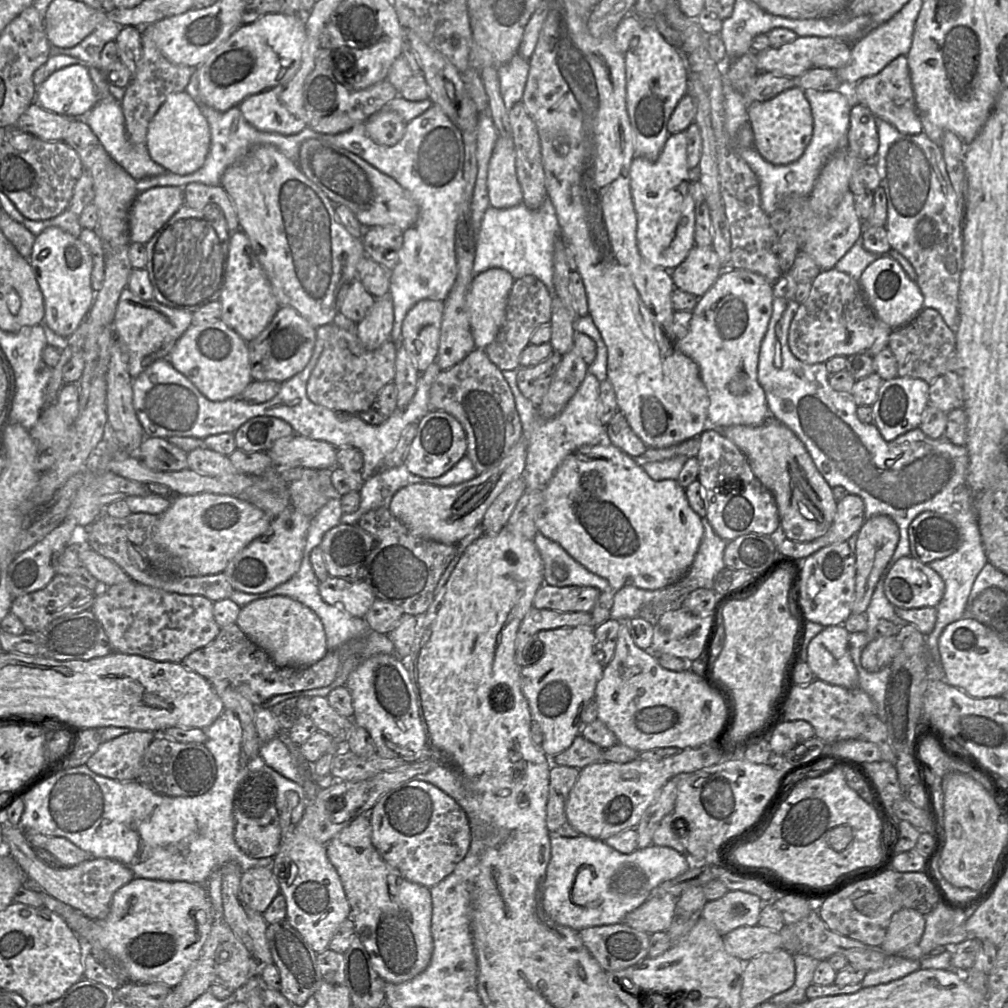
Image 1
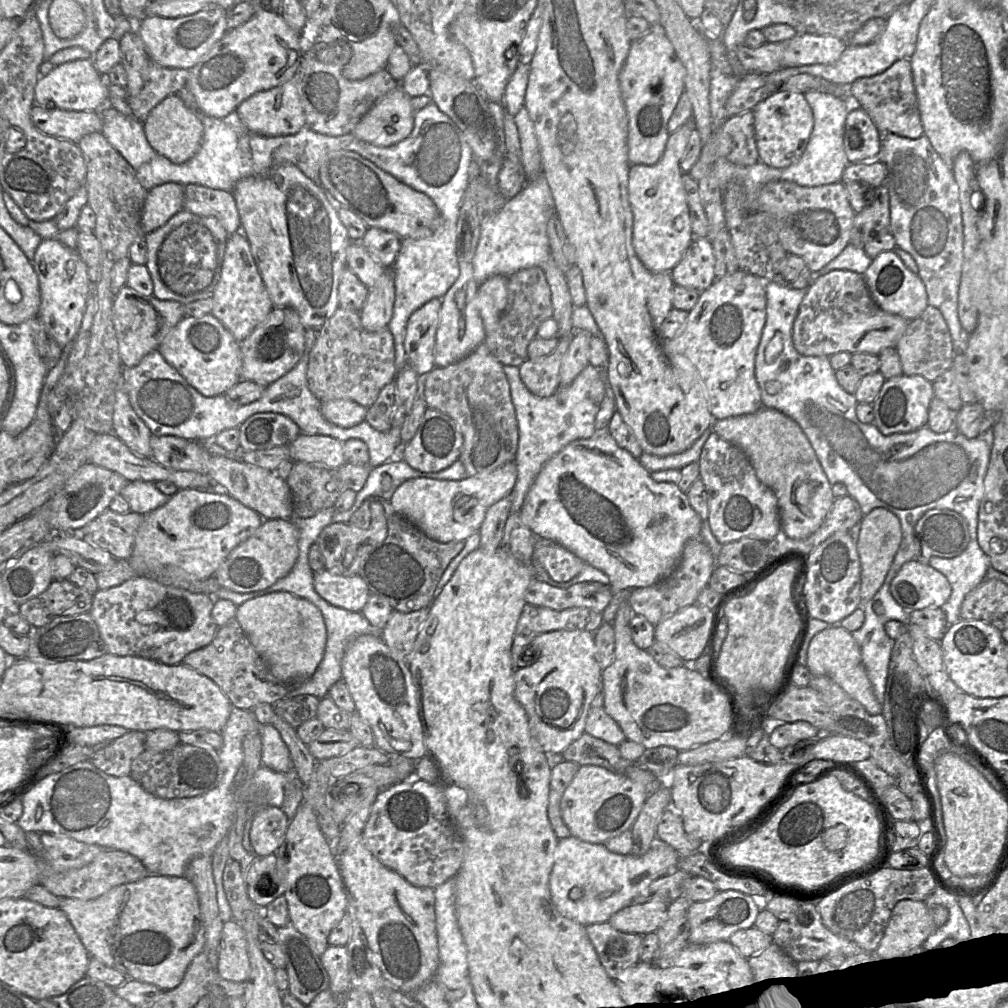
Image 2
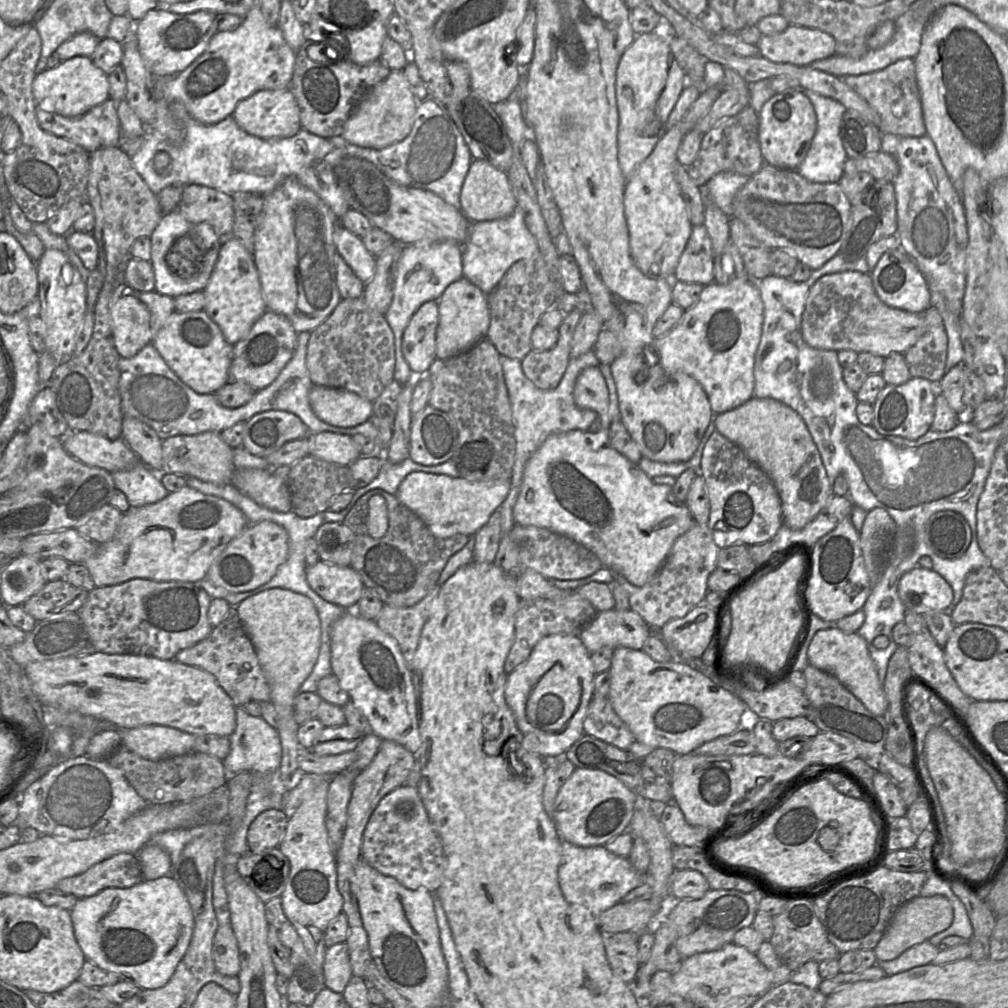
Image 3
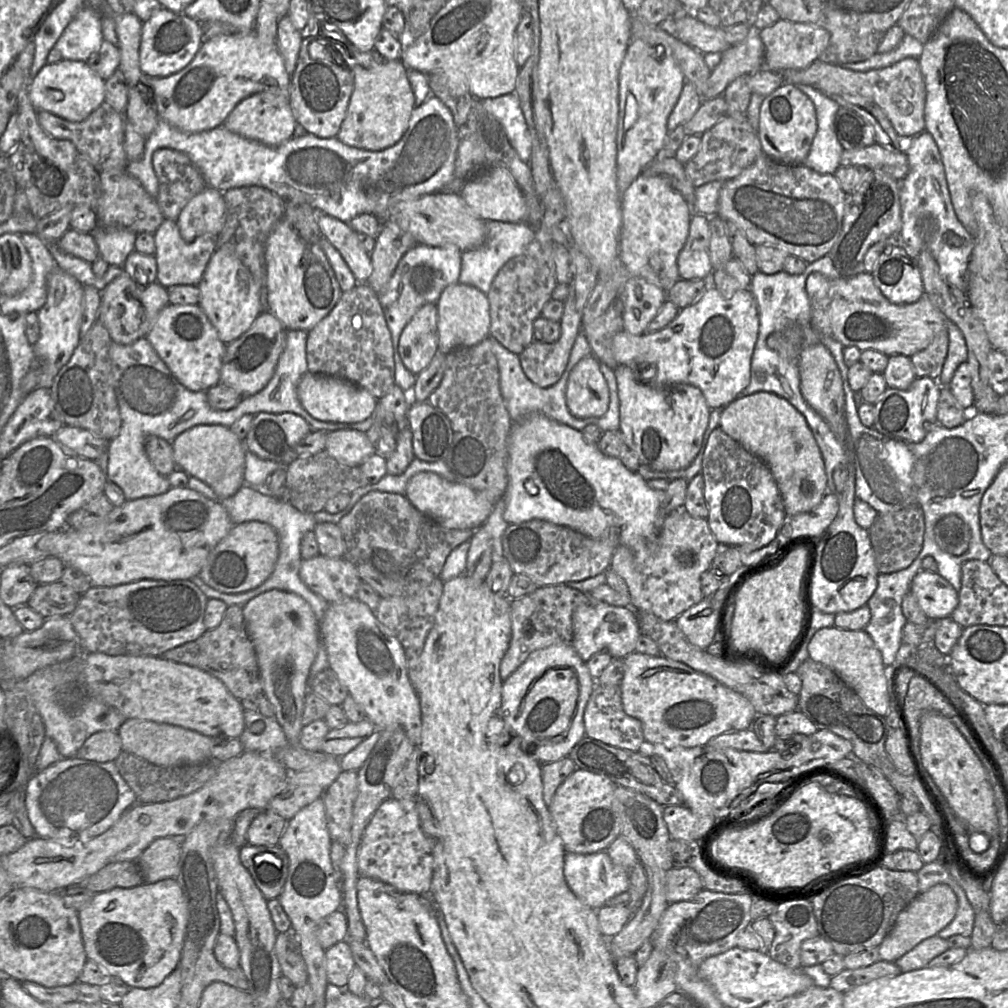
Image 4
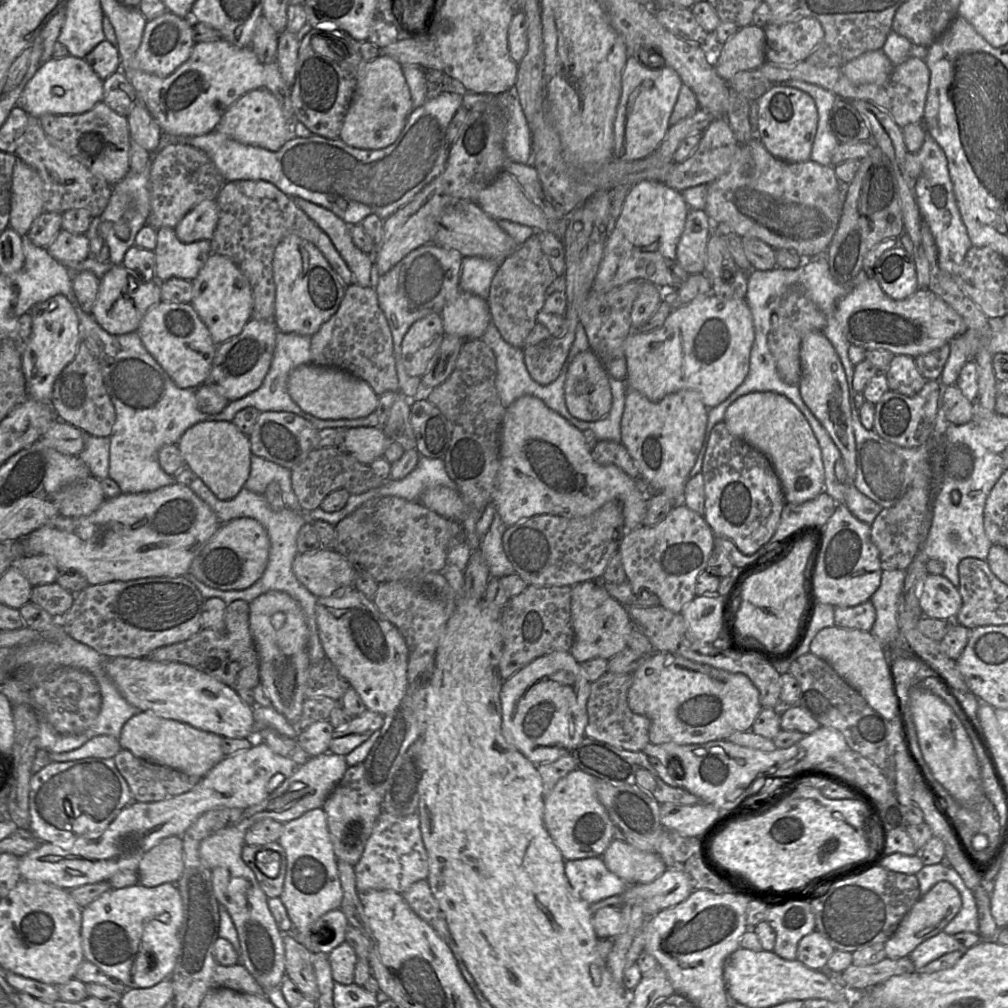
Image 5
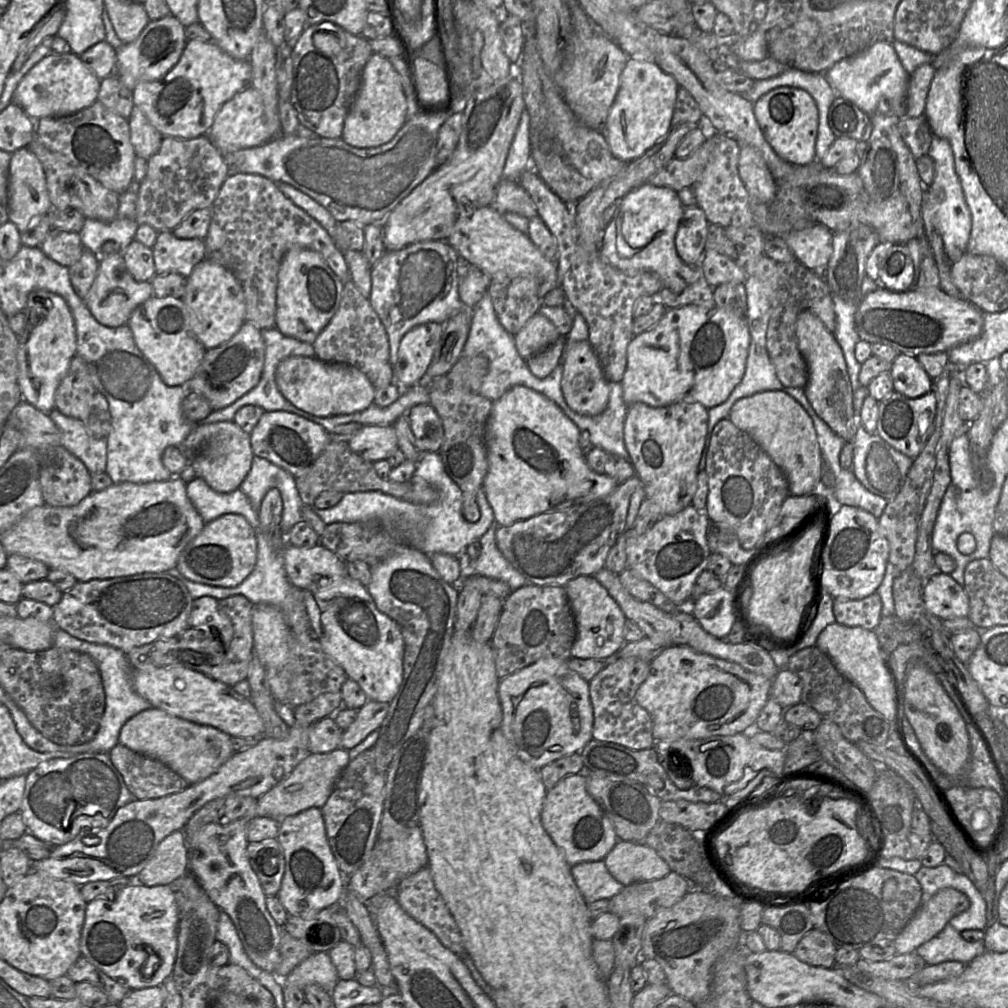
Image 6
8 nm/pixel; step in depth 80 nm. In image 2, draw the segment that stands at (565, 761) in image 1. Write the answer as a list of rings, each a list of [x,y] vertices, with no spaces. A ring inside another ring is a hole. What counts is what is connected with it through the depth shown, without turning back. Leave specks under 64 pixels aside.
[[[583,733],[563,752],[563,759],[581,765],[596,765],[611,772],[626,775],[632,781],[642,784],[649,795],[655,793],[663,782],[637,761],[624,759],[618,746]]]

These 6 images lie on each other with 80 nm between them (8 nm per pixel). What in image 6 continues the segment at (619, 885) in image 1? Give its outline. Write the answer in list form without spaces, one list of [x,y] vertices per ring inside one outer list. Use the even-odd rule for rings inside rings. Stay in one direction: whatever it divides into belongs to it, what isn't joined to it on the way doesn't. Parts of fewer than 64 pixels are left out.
[[[603,860],[581,862],[571,866],[570,871],[587,905],[609,900],[625,887],[609,873]]]

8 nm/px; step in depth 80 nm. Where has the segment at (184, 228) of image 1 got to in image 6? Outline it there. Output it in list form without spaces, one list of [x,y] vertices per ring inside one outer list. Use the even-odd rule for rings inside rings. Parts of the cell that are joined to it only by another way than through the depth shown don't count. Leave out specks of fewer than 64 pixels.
[[[172,231],[158,232],[152,247],[156,274],[177,273],[187,278],[205,258],[203,239],[177,238]]]

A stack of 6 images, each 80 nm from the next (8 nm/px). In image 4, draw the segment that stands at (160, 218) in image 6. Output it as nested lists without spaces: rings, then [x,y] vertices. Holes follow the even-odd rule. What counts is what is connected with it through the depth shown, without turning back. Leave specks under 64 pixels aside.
[[[160,148],[153,154],[159,182],[157,203],[165,219],[176,221],[182,209],[207,184],[189,157],[177,150]]]

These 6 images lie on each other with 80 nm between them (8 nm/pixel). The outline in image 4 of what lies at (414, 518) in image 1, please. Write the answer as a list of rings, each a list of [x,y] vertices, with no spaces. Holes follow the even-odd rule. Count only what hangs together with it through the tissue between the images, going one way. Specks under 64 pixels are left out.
[[[428,471],[419,472],[409,480],[405,496],[417,510],[446,529],[476,530],[486,522],[494,508],[483,493]]]

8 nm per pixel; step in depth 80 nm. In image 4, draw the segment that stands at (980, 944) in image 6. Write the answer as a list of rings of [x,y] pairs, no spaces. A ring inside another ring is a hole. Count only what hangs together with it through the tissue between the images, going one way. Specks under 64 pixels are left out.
[[[935,935],[920,942],[912,950],[895,961],[895,964],[900,968],[901,973],[919,970],[925,968],[933,958],[948,949],[947,940]]]

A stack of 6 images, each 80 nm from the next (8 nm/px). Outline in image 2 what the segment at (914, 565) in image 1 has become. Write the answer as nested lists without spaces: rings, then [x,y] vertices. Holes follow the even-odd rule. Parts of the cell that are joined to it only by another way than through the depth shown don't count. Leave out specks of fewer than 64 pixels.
[[[917,560],[906,562],[890,584],[896,602],[907,611],[941,608],[951,595],[946,577]]]

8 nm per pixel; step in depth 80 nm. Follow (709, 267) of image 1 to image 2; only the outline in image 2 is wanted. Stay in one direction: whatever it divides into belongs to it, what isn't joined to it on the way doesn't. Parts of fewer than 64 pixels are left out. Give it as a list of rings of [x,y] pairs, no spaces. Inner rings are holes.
[[[695,237],[670,273],[675,285],[702,292],[716,280],[715,255],[710,238]]]

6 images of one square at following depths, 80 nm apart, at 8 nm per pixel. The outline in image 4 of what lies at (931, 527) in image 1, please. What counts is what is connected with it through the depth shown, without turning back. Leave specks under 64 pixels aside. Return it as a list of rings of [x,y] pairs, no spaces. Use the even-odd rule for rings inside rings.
[[[950,514],[942,517],[936,523],[934,533],[939,547],[949,554],[959,556],[968,549],[971,532],[957,515]]]

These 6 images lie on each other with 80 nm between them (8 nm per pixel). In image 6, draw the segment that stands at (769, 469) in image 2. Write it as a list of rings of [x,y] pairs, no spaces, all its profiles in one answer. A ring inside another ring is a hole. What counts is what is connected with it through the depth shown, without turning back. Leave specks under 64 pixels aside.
[[[764,391],[739,399],[728,419],[748,434],[786,477],[789,494],[803,496],[820,488],[823,460],[813,422],[804,408],[782,391]]]

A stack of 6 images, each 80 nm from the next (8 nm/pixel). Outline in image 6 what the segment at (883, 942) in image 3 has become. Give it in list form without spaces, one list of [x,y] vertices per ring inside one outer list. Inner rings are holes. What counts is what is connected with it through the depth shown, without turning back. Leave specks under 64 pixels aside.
[[[944,888],[920,906],[911,920],[894,939],[897,954],[915,952],[916,949],[935,937],[956,915],[970,906],[969,898],[953,888]]]

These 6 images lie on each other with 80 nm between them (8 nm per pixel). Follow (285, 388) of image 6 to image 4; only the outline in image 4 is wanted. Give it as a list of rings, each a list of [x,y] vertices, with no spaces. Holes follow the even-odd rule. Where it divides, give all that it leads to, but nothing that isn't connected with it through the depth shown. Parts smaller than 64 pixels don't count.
[[[306,372],[297,385],[297,395],[303,408],[315,419],[334,423],[356,423],[371,417],[377,399],[366,389],[347,380]]]

